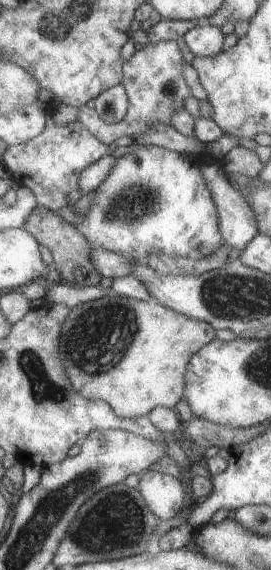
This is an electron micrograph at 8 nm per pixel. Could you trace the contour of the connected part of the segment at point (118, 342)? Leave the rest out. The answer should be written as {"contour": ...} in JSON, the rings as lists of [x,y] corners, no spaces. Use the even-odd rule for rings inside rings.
{"contour":[[[107,295],[70,308],[60,335],[60,356],[73,387],[90,400],[104,400],[122,418],[147,416],[156,407],[174,408],[186,392],[186,369],[191,356],[217,339],[209,323],[191,319],[159,303]]]}

